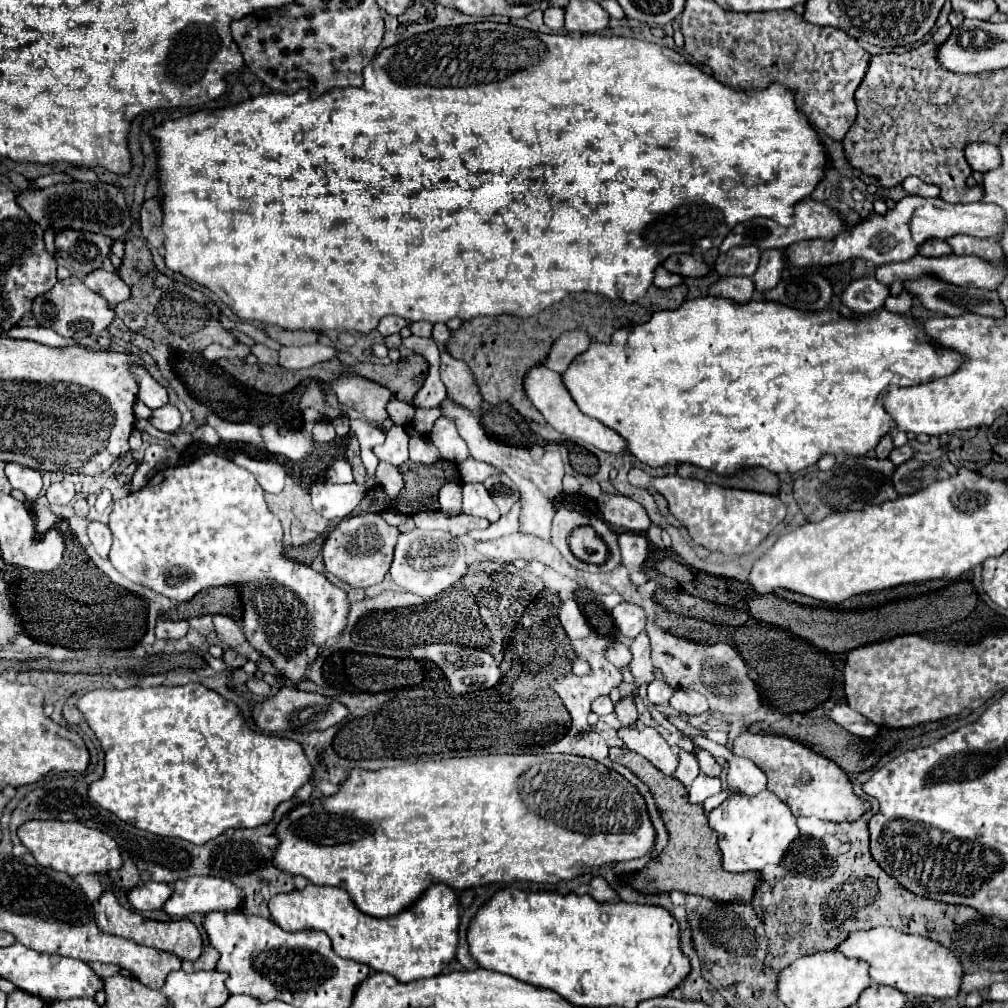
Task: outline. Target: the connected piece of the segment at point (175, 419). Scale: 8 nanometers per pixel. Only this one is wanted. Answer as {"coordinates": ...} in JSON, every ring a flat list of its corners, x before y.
{"coordinates":[[166,404,162,408,156,408,152,412,150,424,156,430,162,430,162,432,168,432,168,434,176,434,180,430,180,424,182,424,180,410,176,406,172,406,172,404]]}

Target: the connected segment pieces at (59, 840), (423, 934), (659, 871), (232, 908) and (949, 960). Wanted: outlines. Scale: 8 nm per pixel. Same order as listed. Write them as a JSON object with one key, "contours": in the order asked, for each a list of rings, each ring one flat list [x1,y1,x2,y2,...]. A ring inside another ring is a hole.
{"contours":[[[30,820,18,828,18,836,22,844,32,852,32,856,52,870,78,876,78,874,106,874,112,870,120,870,124,860,120,846,116,840,96,828,88,828,78,822,62,822,62,820]],[[308,884,304,890,278,894,270,900,272,920,286,932,322,930,330,936,338,956,362,962,376,972,392,974,400,982,438,976,456,958,458,908,458,896,448,884,432,884,414,906,390,918,372,918,360,912,352,898,334,886]],[[610,748,610,758,614,762,624,764,630,768,640,780,644,780,660,808,662,820,670,832,670,844,662,852,662,856,650,860,644,868,646,874,646,886,652,894,664,894,664,892,684,892,684,894,702,894,706,898,712,898,716,902,740,902,740,900,752,900,756,892,756,884,760,882,760,872,746,872,746,874,734,874,724,872,720,868,720,850,716,832,712,834,708,816,702,808,702,804,690,804,688,792,680,780,674,776,664,776,656,766,652,766,644,756,622,748]],[[192,876,174,884,174,894,164,904,164,912,172,918,186,918,194,912,236,912,242,904,244,892,232,882,216,876]],[[878,926,868,932,854,932,848,940,844,940,838,946,838,952,868,962,870,976,874,982,894,986,904,994,934,996,934,998,956,998,960,994,964,968,956,960,956,956,948,952,948,948,944,948,934,940,904,934,888,926]]]}

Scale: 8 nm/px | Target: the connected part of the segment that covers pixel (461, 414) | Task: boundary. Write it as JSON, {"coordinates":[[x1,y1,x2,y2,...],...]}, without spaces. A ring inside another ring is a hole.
{"coordinates":[[444,400,440,404,442,416,448,420,454,420,460,438,468,444,470,456,476,460,482,460,486,464,502,468,510,480,516,484,520,492,520,502,522,502,522,512,520,512,520,532,538,536,542,540,550,540,550,526,552,526,552,516,556,514,554,510,554,498,562,492,562,478,564,478,564,464,562,456,558,450,544,450,540,454,532,454,532,448,526,446,512,446,502,440,496,440,492,434,486,432,482,426,480,418,468,412,466,408,454,404,452,400]]}

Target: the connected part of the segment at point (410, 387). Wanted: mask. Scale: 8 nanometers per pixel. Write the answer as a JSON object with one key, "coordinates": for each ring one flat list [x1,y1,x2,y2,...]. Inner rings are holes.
{"coordinates":[[412,354,408,358,402,358,398,362,392,362,388,366,380,364,356,364,350,366,350,372,362,374,366,378,372,378,372,382,378,382,382,386,388,386,394,394,394,398,410,402,414,394,422,388,426,376,428,376,428,362,422,354]]}

